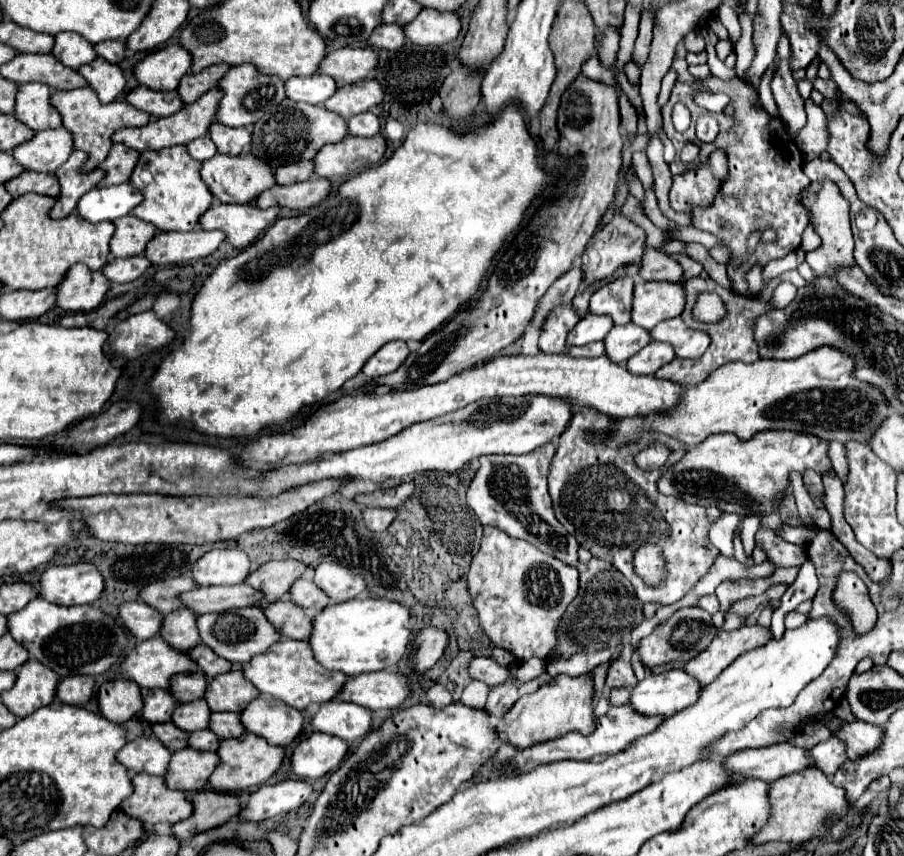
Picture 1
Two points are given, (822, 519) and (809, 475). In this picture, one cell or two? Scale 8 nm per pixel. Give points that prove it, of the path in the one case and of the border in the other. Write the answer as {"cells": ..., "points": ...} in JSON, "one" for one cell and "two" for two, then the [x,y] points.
{"cells":"two","points":[[801,475],[804,485],[806,485],[806,488],[808,489],[810,496],[812,497],[814,505],[818,509],[826,508]]}

